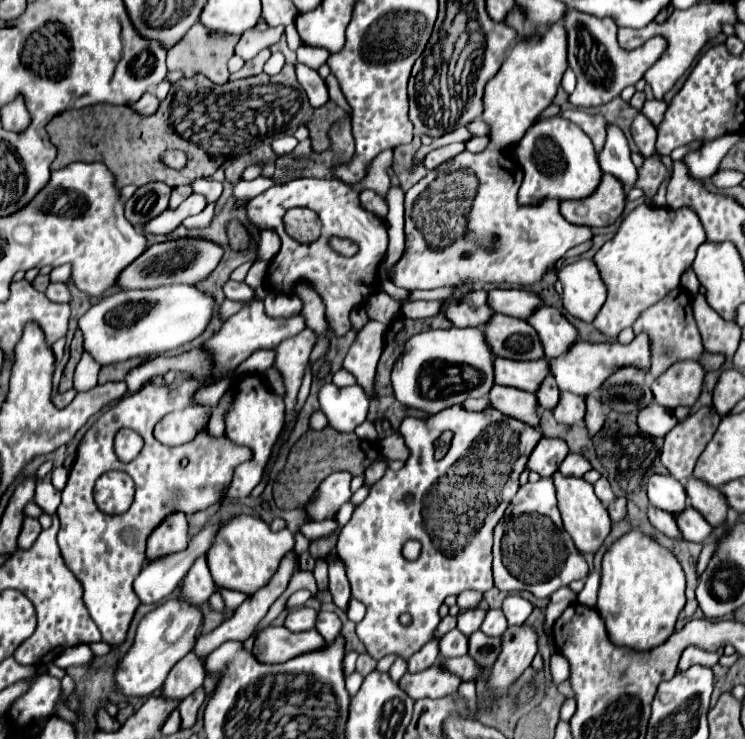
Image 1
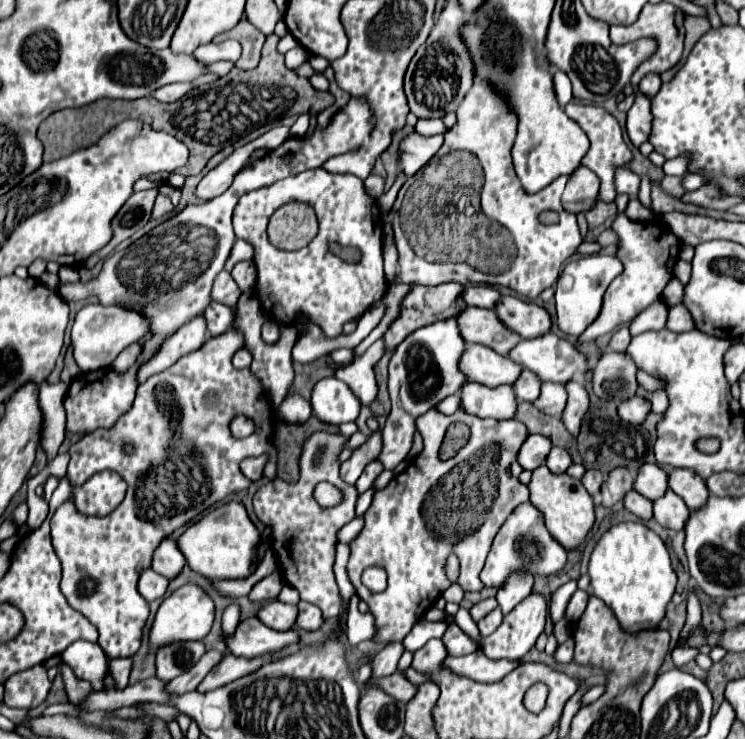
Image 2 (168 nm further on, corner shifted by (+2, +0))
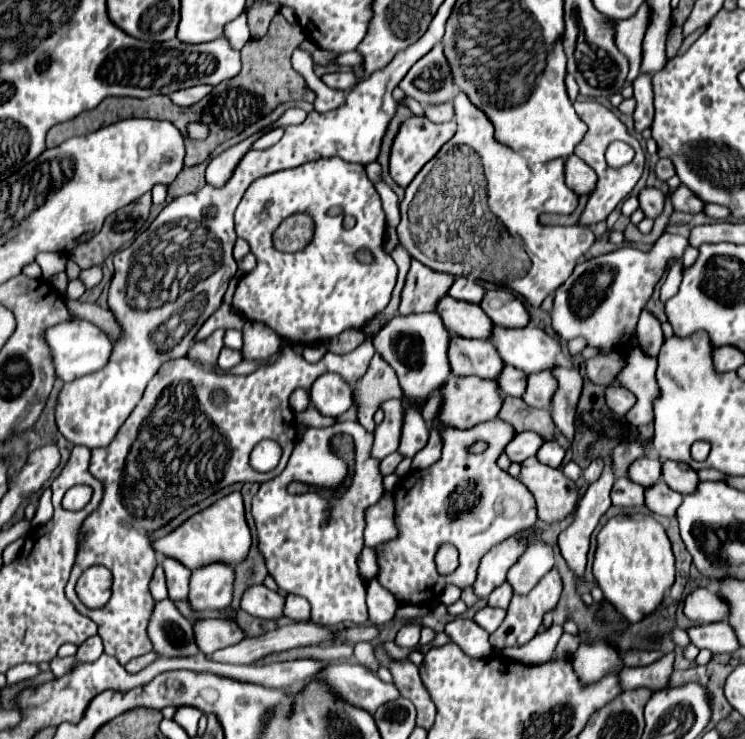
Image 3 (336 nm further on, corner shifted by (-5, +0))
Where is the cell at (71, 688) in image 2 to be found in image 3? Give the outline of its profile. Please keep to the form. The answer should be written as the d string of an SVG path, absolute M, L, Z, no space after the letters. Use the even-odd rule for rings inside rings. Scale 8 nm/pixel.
M71 656L71 658L53 658L53 660L51 660L51 670L53 670L53 674L55 674L57 678L69 674L75 666L77 666L77 660L75 660L73 656Z

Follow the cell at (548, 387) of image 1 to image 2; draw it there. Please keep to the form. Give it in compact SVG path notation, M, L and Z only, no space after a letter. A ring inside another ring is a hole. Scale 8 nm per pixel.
M522 370L518 380L514 382L514 392L518 400L528 400L534 402L540 394L540 380L536 374L532 374L530 370Z

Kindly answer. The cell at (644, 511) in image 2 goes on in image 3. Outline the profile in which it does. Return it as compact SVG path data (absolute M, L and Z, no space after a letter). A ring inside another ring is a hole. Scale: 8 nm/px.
M621 476L613 484L611 500L613 500L615 506L625 506L625 508L629 508L629 506L645 506L645 488L631 482L629 478Z

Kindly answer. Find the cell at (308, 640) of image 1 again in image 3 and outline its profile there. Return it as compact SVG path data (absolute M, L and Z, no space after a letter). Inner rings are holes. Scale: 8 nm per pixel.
M205 618L195 622L193 630L197 632L197 646L203 654L239 644L245 638L245 630L235 620Z

